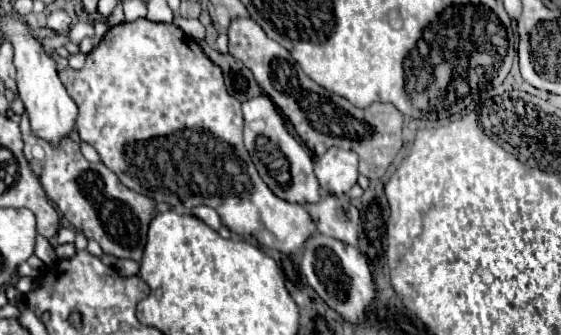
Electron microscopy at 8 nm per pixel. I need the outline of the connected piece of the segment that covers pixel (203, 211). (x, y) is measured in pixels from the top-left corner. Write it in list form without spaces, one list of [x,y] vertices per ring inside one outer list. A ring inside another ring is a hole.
[[[198,205],[192,209],[192,215],[196,215],[198,219],[202,219],[208,227],[212,227],[214,231],[218,231],[222,225],[220,225],[220,217],[218,213],[212,209],[212,207],[206,207],[206,205]]]

